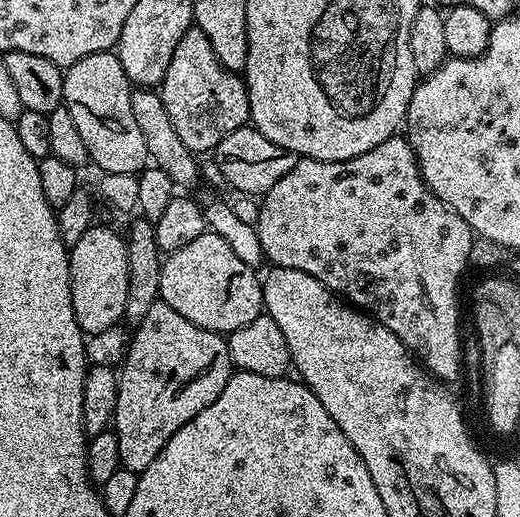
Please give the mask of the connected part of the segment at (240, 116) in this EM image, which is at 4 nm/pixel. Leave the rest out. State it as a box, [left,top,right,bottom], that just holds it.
[160,27,250,155]

